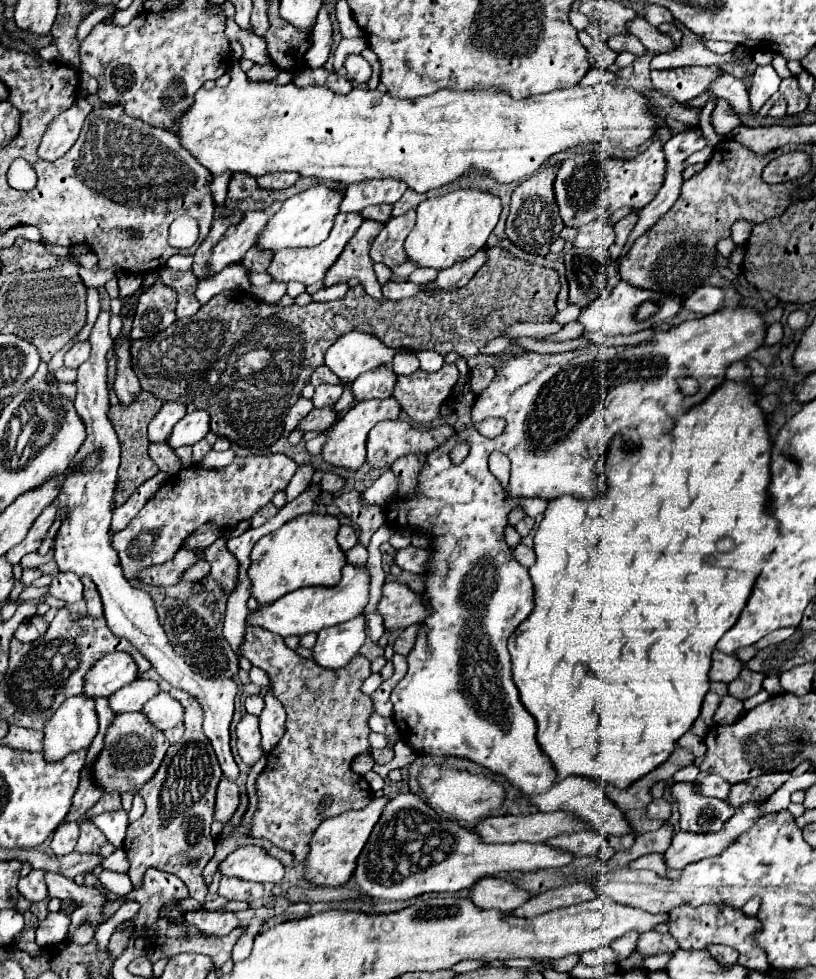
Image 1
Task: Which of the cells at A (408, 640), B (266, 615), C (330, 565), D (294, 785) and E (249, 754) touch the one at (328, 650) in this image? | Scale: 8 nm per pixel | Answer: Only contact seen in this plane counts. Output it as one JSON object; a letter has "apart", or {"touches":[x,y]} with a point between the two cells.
{"A":"apart","B":{"touches":[340,623]},"C":"apart","D":{"touches":[333,668]},"E":"apart"}

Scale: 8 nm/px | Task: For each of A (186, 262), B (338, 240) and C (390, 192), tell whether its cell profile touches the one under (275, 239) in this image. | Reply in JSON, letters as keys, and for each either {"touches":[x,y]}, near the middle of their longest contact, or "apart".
{"A":"apart","B":{"touches":[312,246]},"C":{"touches":[341,201]}}

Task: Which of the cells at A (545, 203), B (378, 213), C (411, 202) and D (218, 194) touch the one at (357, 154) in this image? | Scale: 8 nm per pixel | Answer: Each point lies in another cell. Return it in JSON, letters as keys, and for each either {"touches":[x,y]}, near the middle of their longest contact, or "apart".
{"A":{"touches":[530,175]},"B":"apart","C":{"touches":[416,191]},"D":{"touches":[223,172]}}

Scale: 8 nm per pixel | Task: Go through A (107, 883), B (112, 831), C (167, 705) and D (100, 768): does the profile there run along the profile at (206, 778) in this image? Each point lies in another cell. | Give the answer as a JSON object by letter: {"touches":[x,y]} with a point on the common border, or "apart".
{"A":{"touches":[130,879]},"B":{"touches":[125,835]},"C":{"touches":[179,703]},"D":{"touches":[151,776]}}

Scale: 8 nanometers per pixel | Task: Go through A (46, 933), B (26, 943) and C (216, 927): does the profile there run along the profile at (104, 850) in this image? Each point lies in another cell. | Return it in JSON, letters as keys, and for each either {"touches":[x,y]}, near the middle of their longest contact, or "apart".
{"A":"apart","B":"apart","C":"apart"}

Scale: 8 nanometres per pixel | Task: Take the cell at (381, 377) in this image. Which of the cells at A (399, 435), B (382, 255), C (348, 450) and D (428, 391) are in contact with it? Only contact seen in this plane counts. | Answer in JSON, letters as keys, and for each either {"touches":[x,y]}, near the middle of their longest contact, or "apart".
{"A":"apart","B":"apart","C":{"touches":[373,398]},"D":{"touches":[394,386]}}

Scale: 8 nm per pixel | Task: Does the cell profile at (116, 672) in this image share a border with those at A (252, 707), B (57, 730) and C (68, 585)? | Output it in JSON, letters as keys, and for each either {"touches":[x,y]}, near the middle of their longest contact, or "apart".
{"A":"apart","B":{"touches":[88,695]},"C":"apart"}

